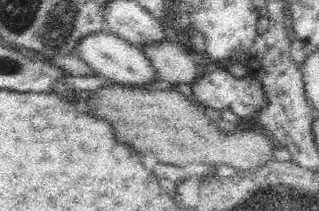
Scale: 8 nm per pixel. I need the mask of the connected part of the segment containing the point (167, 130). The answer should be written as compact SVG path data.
M123 86L102 87L93 91L92 97L88 100L88 109L94 109L98 117L104 117L109 121L116 131L116 139L122 143L128 143L132 149L140 153L150 153L160 163L176 165L178 167L189 167L195 164L205 164L209 168L232 167L234 171L256 171L266 167L268 163L276 161L275 149L277 145L272 137L265 137L260 130L247 130L245 127L237 128L232 133L224 133L210 121L204 112L200 110L195 102L192 102L177 90L143 90L127 89Z

